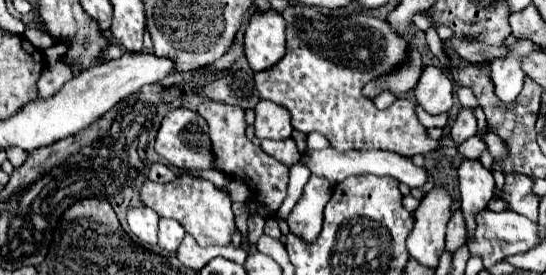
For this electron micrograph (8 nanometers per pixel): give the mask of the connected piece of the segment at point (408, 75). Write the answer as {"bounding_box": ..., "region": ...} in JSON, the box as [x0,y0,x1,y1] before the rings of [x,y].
{"bounding_box":[363,47,421,99],"region":[[[411,47],[409,61],[405,65],[401,65],[397,71],[389,73],[385,77],[379,77],[379,79],[367,83],[367,87],[363,87],[365,97],[375,99],[375,95],[379,95],[381,91],[391,91],[395,95],[403,95],[417,85],[419,75],[421,75],[421,55],[417,49]]]}

